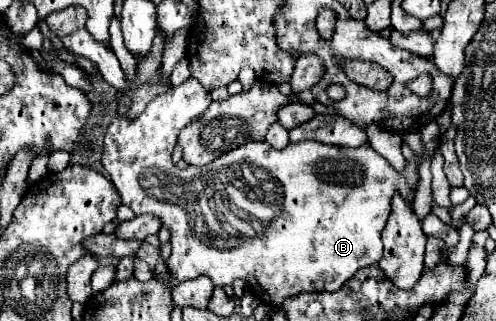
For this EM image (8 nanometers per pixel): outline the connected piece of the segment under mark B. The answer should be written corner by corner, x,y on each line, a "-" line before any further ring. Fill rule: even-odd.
80,29
62,39
64,47
78,55
90,59
98,73
118,91
118,115
108,125
104,137
104,153
102,163
108,171
114,187
118,189
122,203
128,205
136,215
154,213
162,219
162,225
172,231
170,243
172,253
164,261
166,269
172,277
170,285
180,285
194,277
210,277
214,285
232,285
236,279
242,279
250,285
250,291
256,297
262,297
264,303
282,305
286,297
300,295
304,291
336,291
340,289
358,269
378,263
382,259
382,239
380,233
386,227
390,215
392,195
398,191
406,201
414,201
418,189
418,165
424,159
430,159
434,149
440,143
438,123
432,121
426,125
422,135
422,151
414,153
412,159
406,161
402,173
398,173
382,155
378,155
370,145
360,149
342,149
324,145
318,141
300,141
290,143
286,149
278,151
268,147
266,141
248,141
240,149
234,149
204,167
186,167
178,169
170,155
176,145
176,135
195,117
201,115
212,103
208,91
202,89
198,81
192,77
180,87
168,89
164,95
154,97
144,113
138,119
128,119
126,109
126,81
120,69
120,63
112,51
104,47
104,43
92,41
92,35
86,29
-
238,207
246,207
252,211
250,221
238,219
-
222,229
228,231
228,241
220,239
220,245
214,247
212,239
208,243
208,231

